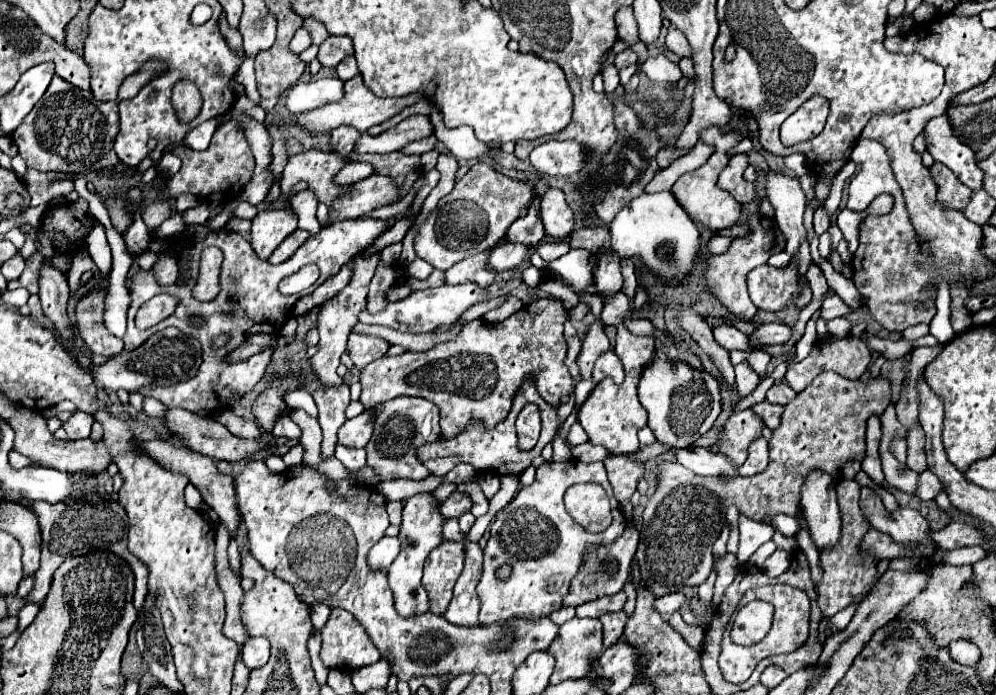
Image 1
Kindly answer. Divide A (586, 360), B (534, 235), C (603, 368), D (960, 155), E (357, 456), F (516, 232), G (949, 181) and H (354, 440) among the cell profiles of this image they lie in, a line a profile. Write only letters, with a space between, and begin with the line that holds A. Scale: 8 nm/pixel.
A
B F
C
D
E
G
H

